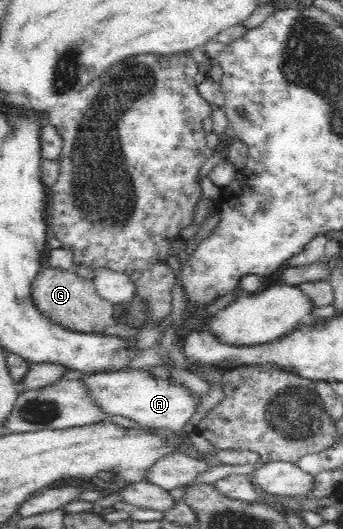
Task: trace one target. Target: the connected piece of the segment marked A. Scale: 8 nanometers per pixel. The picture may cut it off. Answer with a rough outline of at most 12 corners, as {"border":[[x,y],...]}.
{"border":[[128,368],[80,379],[108,416],[182,433],[201,397]]}

